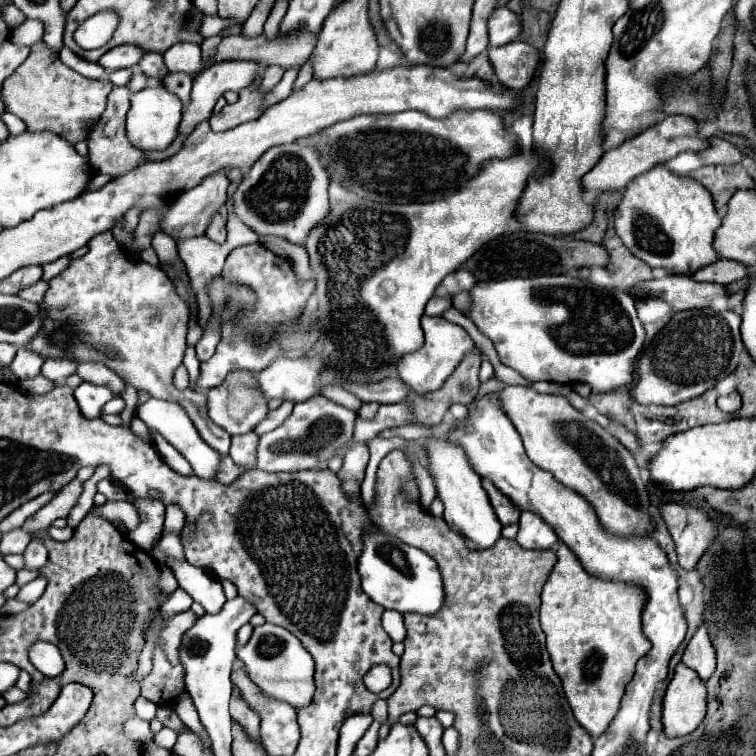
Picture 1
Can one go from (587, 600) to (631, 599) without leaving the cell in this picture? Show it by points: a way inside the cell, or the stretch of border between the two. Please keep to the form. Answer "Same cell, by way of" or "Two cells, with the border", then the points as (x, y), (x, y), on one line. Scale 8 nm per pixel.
Same cell, by way of (613, 592)

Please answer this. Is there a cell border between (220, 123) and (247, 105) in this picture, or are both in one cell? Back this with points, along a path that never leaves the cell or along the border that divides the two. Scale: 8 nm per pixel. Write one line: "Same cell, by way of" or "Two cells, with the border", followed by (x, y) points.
Same cell, by way of (233, 114)

